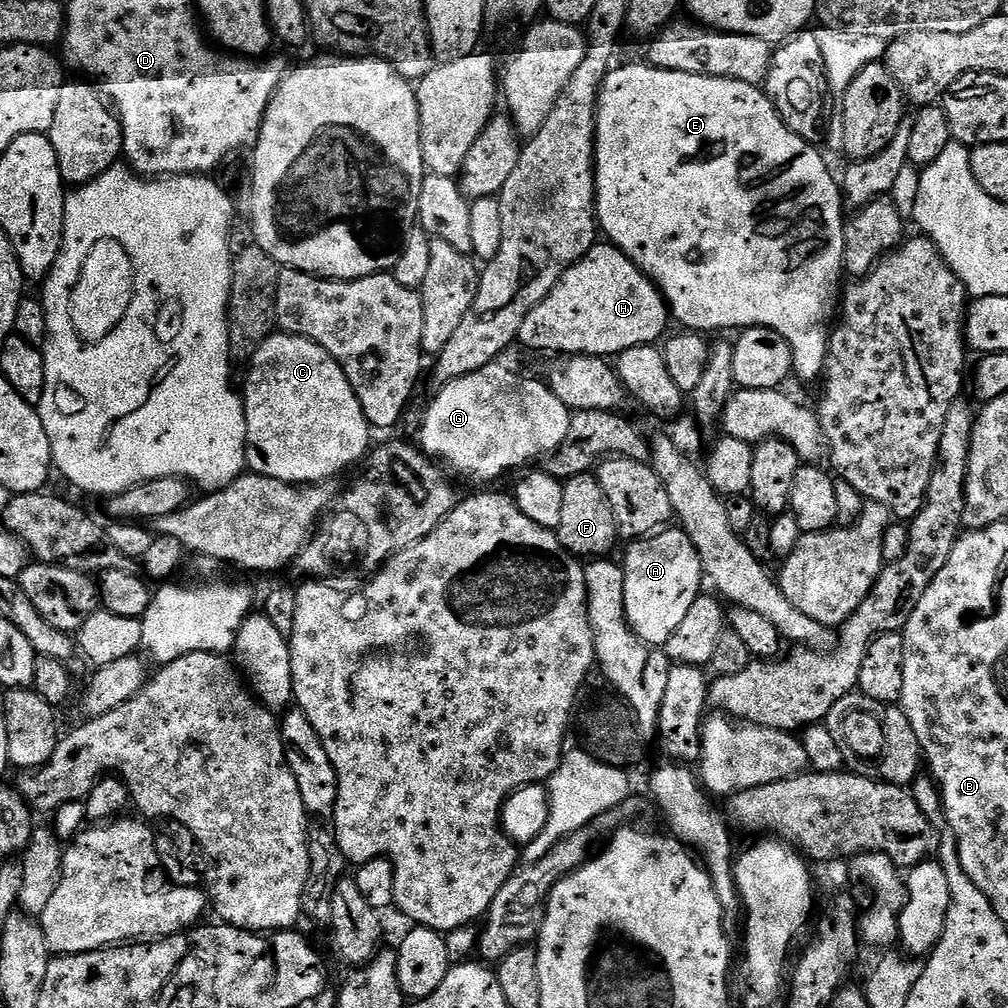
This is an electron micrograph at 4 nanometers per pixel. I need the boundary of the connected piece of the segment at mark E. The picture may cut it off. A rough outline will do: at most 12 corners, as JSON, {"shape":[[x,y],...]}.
{"shape":[[613,67],[599,231],[819,381],[846,205],[757,85]]}

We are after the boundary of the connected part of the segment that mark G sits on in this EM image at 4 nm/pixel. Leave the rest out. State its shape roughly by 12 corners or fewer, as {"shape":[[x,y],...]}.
{"shape":[[487,364],[443,385],[419,447],[491,485],[568,441],[543,379]]}

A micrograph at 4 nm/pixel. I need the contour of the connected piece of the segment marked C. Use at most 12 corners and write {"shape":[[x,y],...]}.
{"shape":[[277,331],[242,387],[247,467],[335,481],[373,429],[332,355]]}

